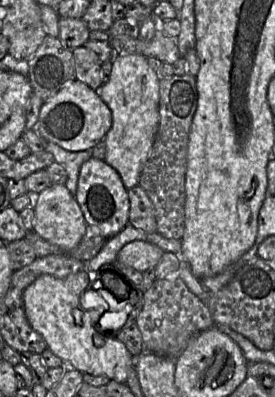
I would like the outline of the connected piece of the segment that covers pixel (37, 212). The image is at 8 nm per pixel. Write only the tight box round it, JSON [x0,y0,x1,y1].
[33,184,88,251]

